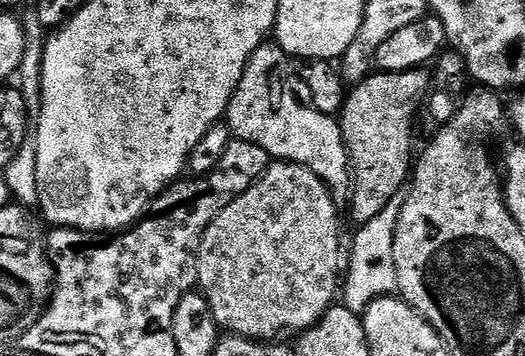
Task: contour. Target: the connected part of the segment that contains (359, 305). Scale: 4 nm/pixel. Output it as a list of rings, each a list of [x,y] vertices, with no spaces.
[[[396,193],[386,207],[367,225],[359,226],[355,231],[356,238],[352,241],[350,263],[346,265],[346,272],[342,283],[342,303],[347,309],[363,314],[369,304],[380,297],[391,296],[397,290],[397,268],[394,265],[394,235],[398,227],[400,212],[404,206],[405,194]]]

